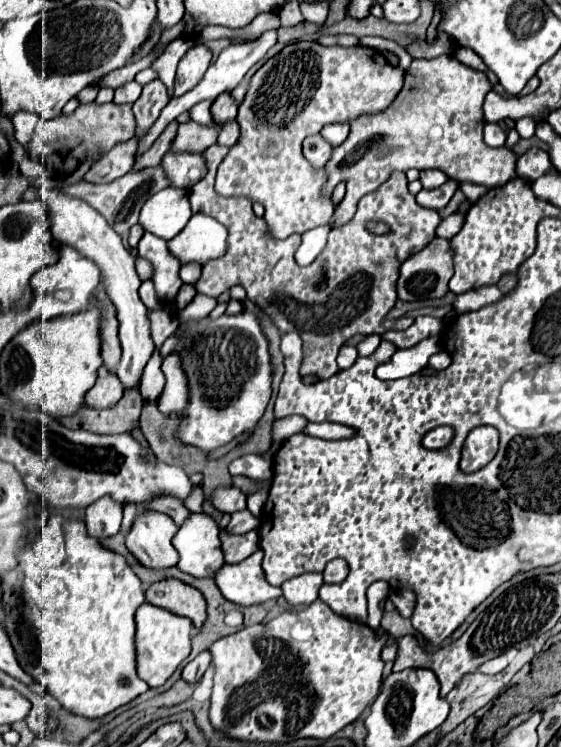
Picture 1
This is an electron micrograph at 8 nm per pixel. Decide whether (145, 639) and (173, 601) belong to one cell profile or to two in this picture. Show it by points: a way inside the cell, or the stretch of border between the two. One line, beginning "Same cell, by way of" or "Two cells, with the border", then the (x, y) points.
Two cells, with the border (145, 602), (167, 609), (172, 613), (176, 613), (176, 615), (188, 617), (189, 620), (192, 620), (192, 623), (194, 624), (194, 627), (196, 629)

